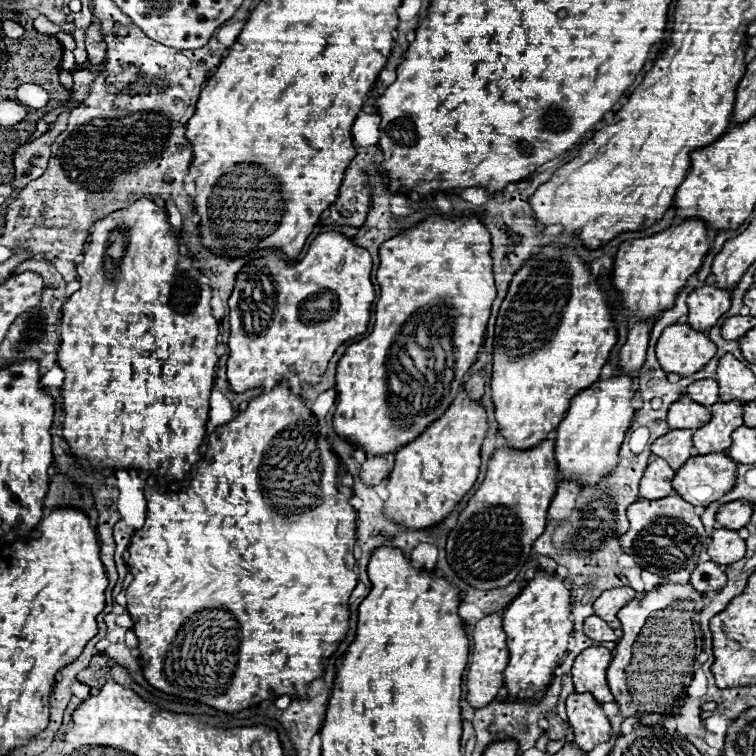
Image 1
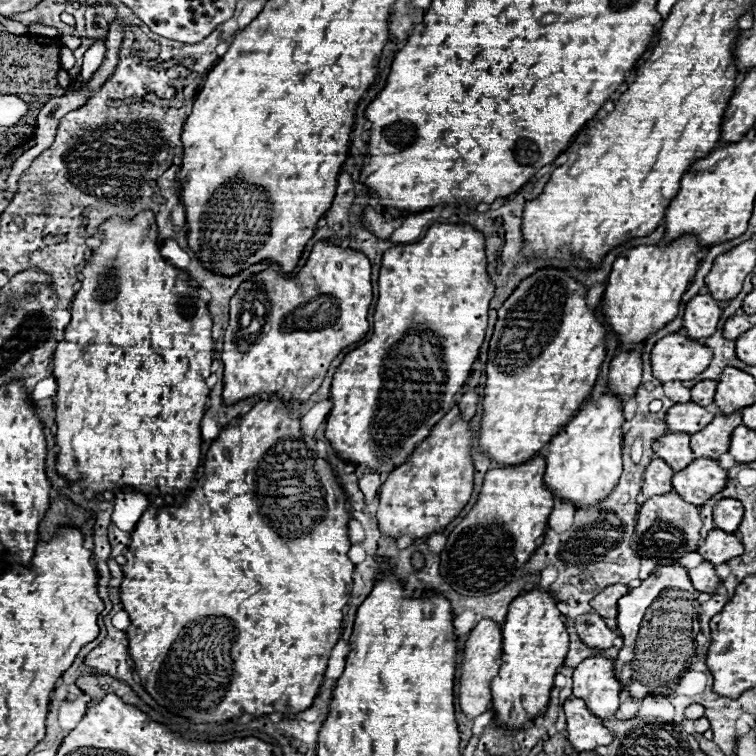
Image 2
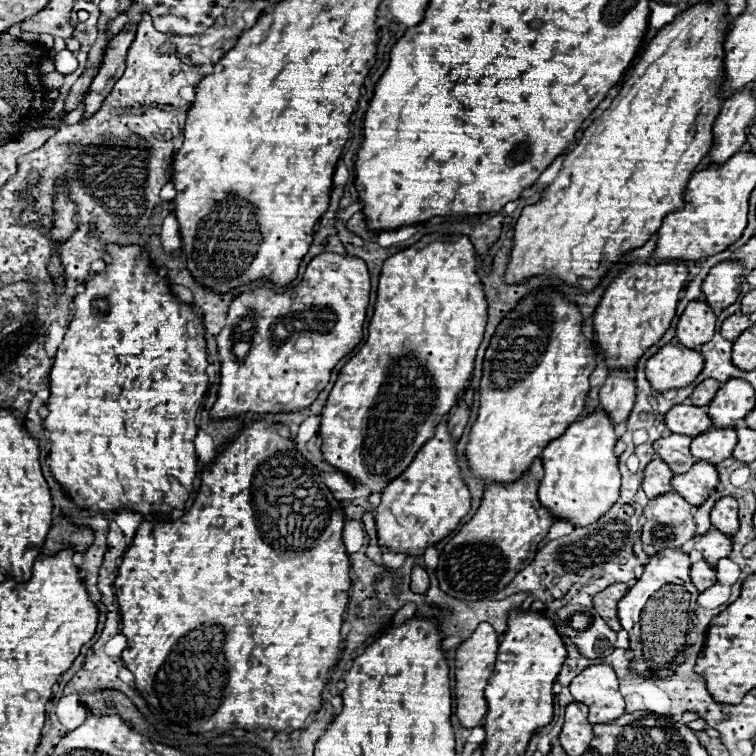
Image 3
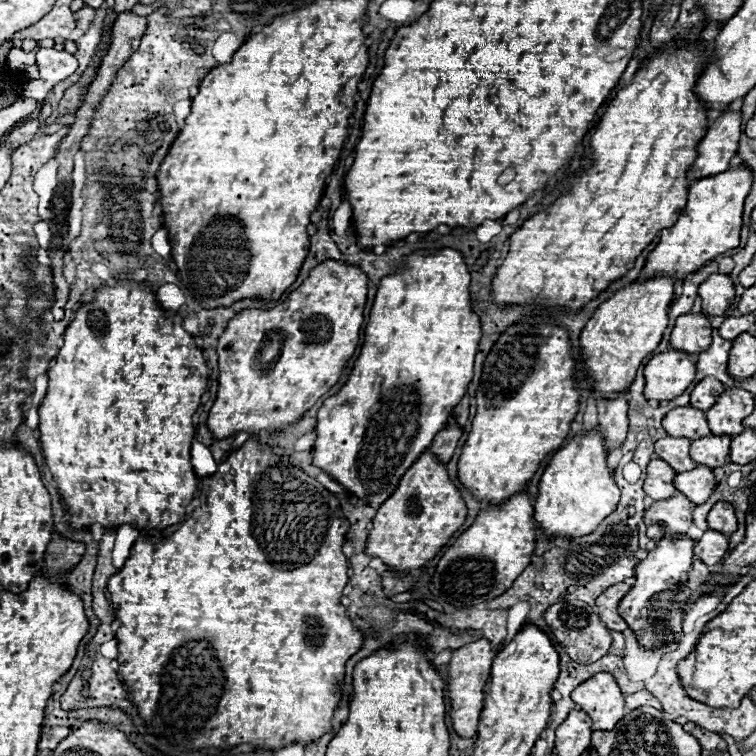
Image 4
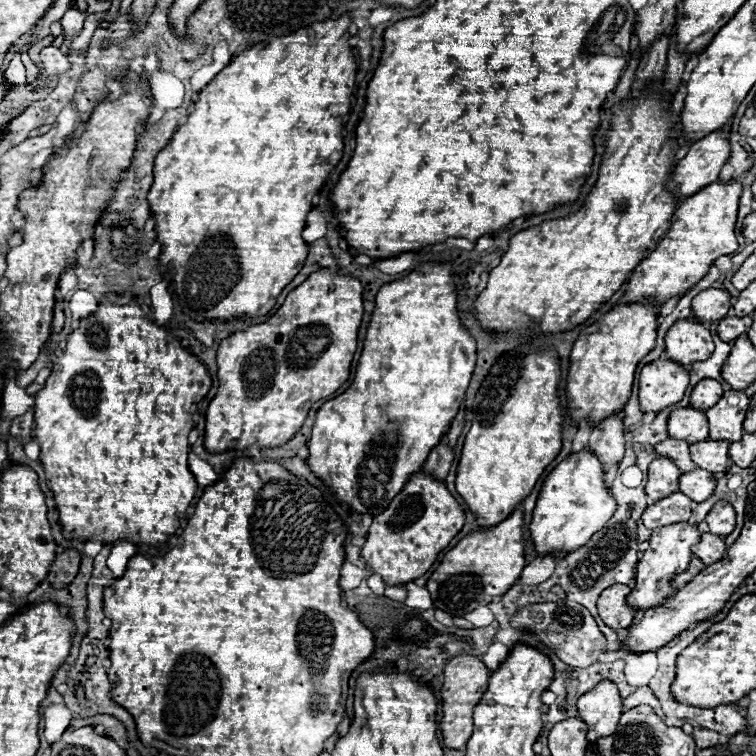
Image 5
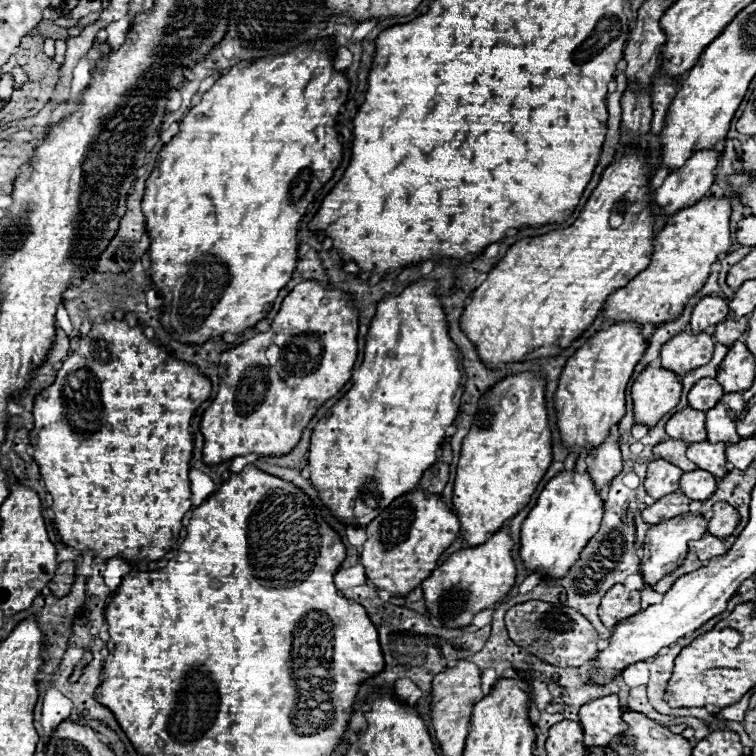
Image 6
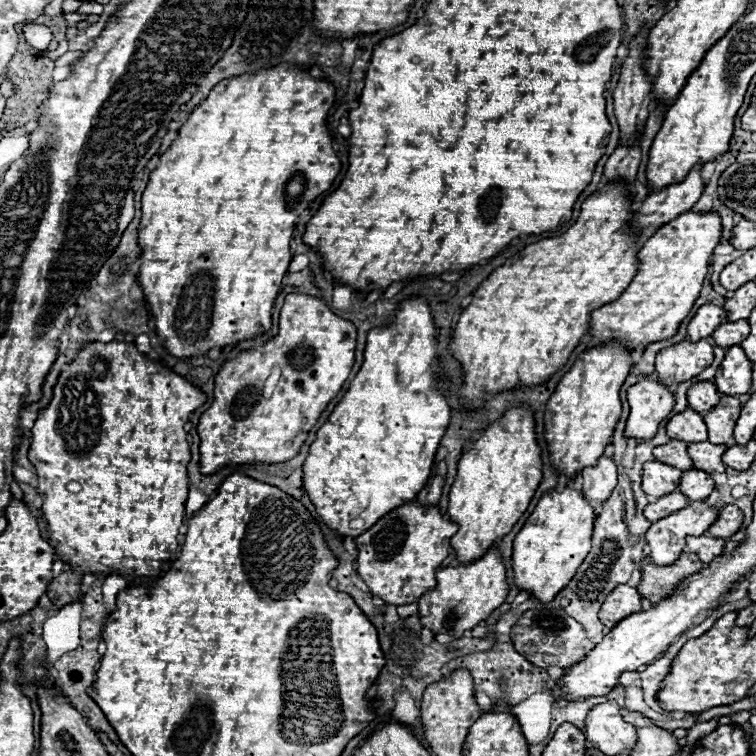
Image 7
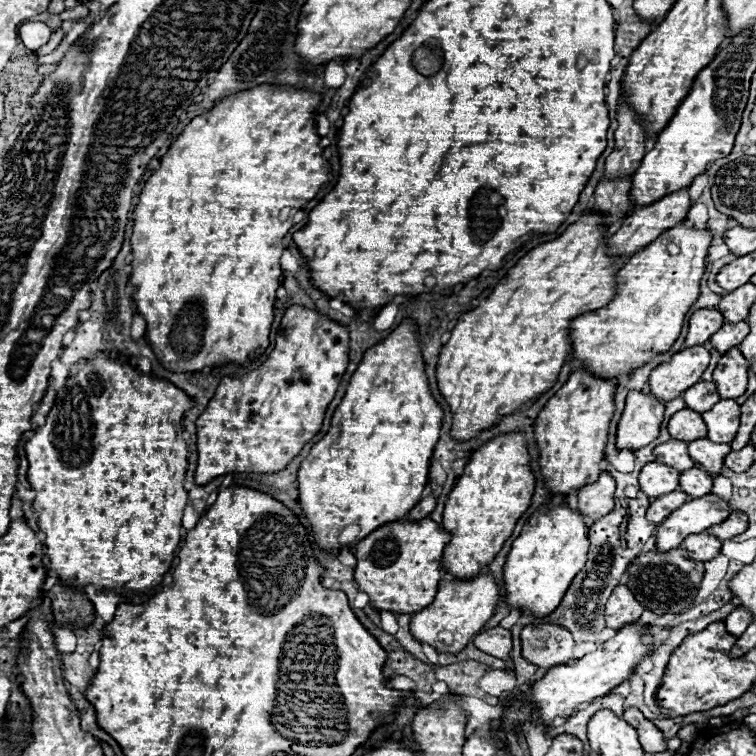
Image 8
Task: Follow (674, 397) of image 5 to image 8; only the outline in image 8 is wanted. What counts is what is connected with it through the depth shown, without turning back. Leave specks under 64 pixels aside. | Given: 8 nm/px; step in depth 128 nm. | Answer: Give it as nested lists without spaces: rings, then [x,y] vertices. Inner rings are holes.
[[[628,392],[626,408],[616,430],[618,450],[640,450],[654,442],[664,420],[664,402],[644,392]]]

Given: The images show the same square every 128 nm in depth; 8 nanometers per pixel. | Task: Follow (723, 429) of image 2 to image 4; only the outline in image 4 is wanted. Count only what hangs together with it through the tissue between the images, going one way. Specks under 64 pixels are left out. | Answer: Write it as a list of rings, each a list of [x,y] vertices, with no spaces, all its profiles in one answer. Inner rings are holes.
[[[708,436],[698,438],[690,446],[690,458],[696,464],[708,466],[708,468],[720,468],[728,462],[730,452],[730,436]]]

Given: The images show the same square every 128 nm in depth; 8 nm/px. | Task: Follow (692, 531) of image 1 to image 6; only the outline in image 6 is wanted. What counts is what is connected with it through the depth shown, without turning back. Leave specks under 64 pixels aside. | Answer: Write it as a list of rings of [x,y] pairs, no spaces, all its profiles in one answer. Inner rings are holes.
[[[678,490],[678,492],[672,492],[668,496],[658,498],[652,506],[648,506],[646,510],[642,510],[642,518],[648,524],[658,524],[658,522],[670,520],[674,516],[686,514],[688,512],[688,504],[690,504],[690,498],[686,498]]]

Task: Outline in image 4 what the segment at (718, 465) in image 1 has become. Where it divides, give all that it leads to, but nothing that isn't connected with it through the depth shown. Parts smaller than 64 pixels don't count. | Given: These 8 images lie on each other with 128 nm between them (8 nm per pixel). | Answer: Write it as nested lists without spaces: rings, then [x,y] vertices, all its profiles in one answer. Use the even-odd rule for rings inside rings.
[[[696,466],[696,470],[676,474],[674,486],[694,504],[704,504],[716,488],[716,478],[712,470],[708,470],[708,466]]]

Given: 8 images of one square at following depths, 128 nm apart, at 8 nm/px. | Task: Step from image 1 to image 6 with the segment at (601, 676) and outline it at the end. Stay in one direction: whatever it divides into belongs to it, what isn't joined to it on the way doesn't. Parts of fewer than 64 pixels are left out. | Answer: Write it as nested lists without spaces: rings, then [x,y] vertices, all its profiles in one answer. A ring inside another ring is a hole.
[[[604,696],[580,708],[580,724],[584,728],[584,744],[606,748],[614,736],[624,734],[628,724],[622,720],[618,696]]]

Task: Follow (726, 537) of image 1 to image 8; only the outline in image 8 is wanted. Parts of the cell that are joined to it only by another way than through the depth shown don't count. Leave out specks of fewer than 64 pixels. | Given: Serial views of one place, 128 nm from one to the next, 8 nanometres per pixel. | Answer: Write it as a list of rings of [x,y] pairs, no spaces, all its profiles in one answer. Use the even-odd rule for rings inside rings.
[[[692,534],[688,536],[682,546],[688,550],[688,556],[700,562],[708,562],[720,554],[720,540],[708,534]]]

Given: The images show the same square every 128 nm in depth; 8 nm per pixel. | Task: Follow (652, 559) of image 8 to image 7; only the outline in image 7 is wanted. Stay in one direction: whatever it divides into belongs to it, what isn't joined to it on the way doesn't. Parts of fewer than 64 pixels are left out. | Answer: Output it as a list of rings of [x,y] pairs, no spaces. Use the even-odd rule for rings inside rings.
[[[682,552],[678,560],[668,566],[658,566],[646,560],[642,568],[642,578],[636,590],[642,598],[648,598],[652,604],[658,604],[662,602],[662,598],[668,598],[676,590],[682,578],[688,578],[702,568],[704,568],[704,562],[700,562],[692,552]]]

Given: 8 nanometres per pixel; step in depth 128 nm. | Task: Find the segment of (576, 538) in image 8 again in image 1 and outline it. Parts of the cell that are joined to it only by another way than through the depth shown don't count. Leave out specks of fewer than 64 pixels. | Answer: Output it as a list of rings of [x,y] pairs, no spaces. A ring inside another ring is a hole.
[[[616,376],[610,380],[598,380],[594,382],[594,386],[582,390],[568,408],[568,414],[564,416],[564,420],[558,426],[558,436],[556,436],[556,464],[558,464],[558,476],[560,480],[574,480],[580,486],[596,486],[604,476],[608,476],[620,462],[620,446],[624,440],[626,430],[632,426],[632,416],[634,416],[634,408],[630,406],[632,400],[632,378],[630,376]]]

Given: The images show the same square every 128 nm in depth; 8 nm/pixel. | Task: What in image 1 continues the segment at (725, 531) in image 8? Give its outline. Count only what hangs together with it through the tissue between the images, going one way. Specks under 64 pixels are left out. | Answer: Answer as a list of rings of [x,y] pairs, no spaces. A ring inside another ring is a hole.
[[[734,500],[720,506],[716,514],[716,522],[726,530],[740,530],[752,516],[752,506],[746,500]]]

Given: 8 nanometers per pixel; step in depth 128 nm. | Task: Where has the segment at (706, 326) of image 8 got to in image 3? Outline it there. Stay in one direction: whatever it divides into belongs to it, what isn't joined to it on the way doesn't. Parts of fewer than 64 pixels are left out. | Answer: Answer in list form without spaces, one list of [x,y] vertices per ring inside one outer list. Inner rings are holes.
[[[736,260],[720,262],[710,270],[706,280],[702,282],[704,298],[716,314],[738,300],[740,286],[742,286],[740,282],[742,274],[744,274],[744,268],[740,262]]]

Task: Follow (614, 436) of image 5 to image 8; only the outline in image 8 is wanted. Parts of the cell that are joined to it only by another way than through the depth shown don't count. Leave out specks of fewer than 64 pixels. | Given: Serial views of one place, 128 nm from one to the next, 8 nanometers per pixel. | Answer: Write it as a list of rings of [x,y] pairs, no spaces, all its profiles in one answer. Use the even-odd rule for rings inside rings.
[[[602,472],[596,484],[588,484],[578,492],[578,512],[586,526],[592,526],[614,508],[614,488],[614,478],[608,476],[608,472]]]

